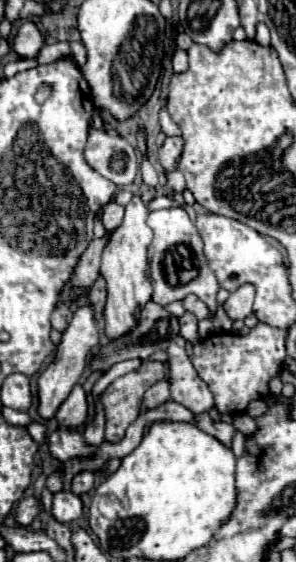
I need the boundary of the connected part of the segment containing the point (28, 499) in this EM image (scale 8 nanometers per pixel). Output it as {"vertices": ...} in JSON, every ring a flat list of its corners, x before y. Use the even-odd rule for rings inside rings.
{"vertices":[[25,496,17,506,17,522,23,526,29,526,33,518,37,518,41,512,41,504,35,496]]}

